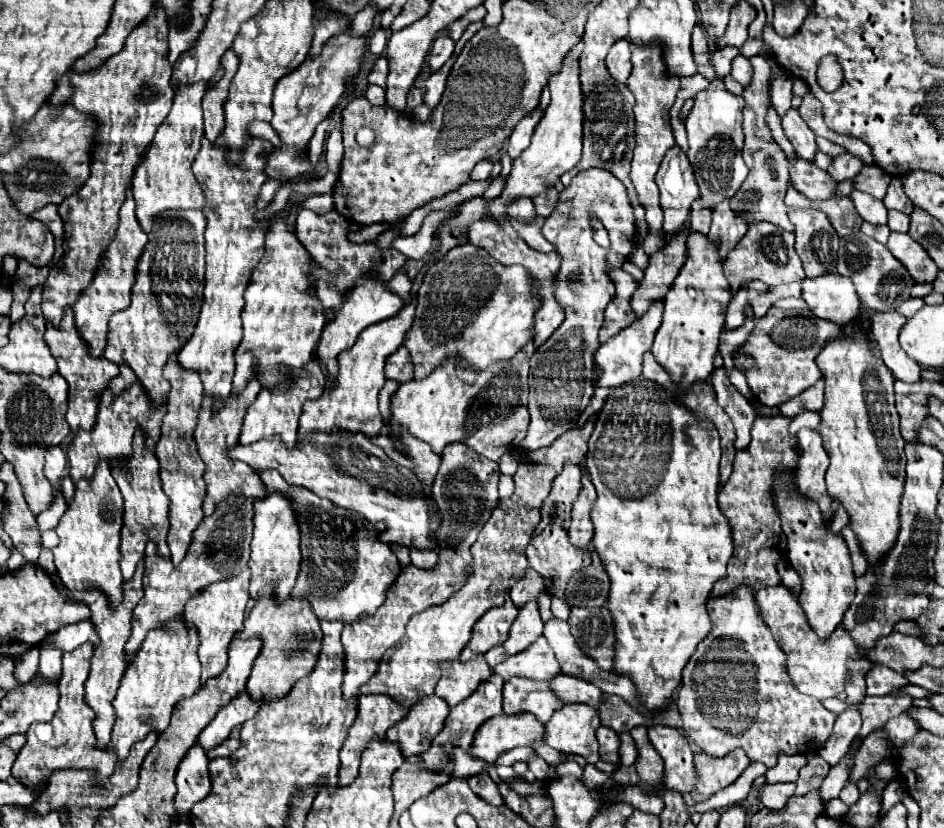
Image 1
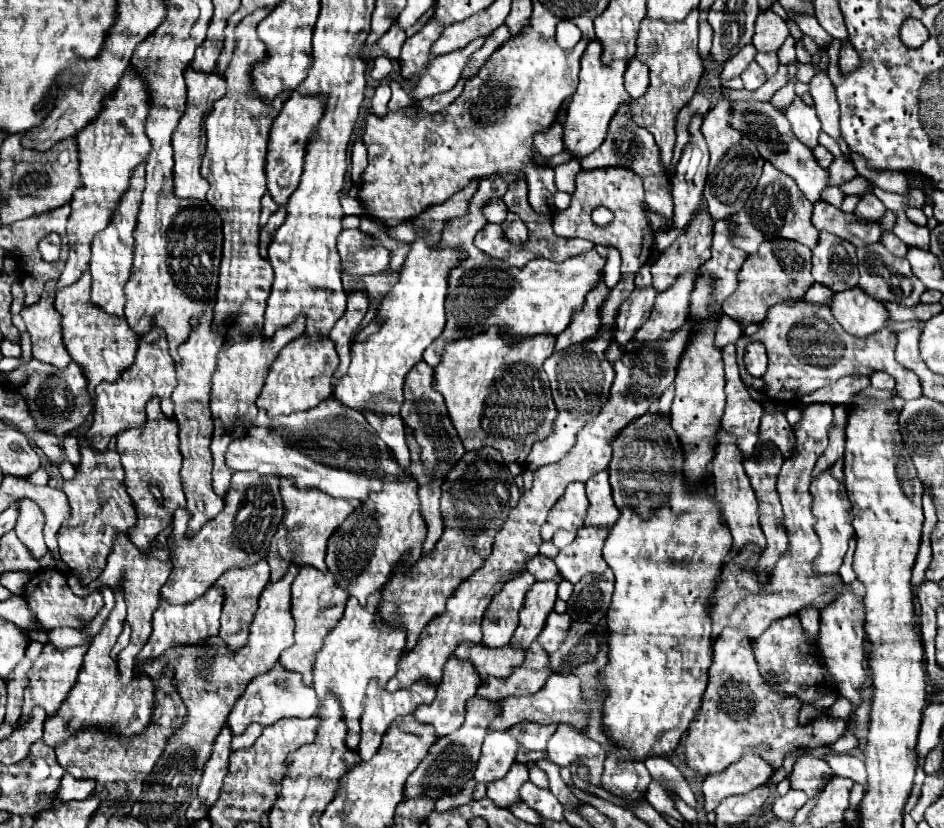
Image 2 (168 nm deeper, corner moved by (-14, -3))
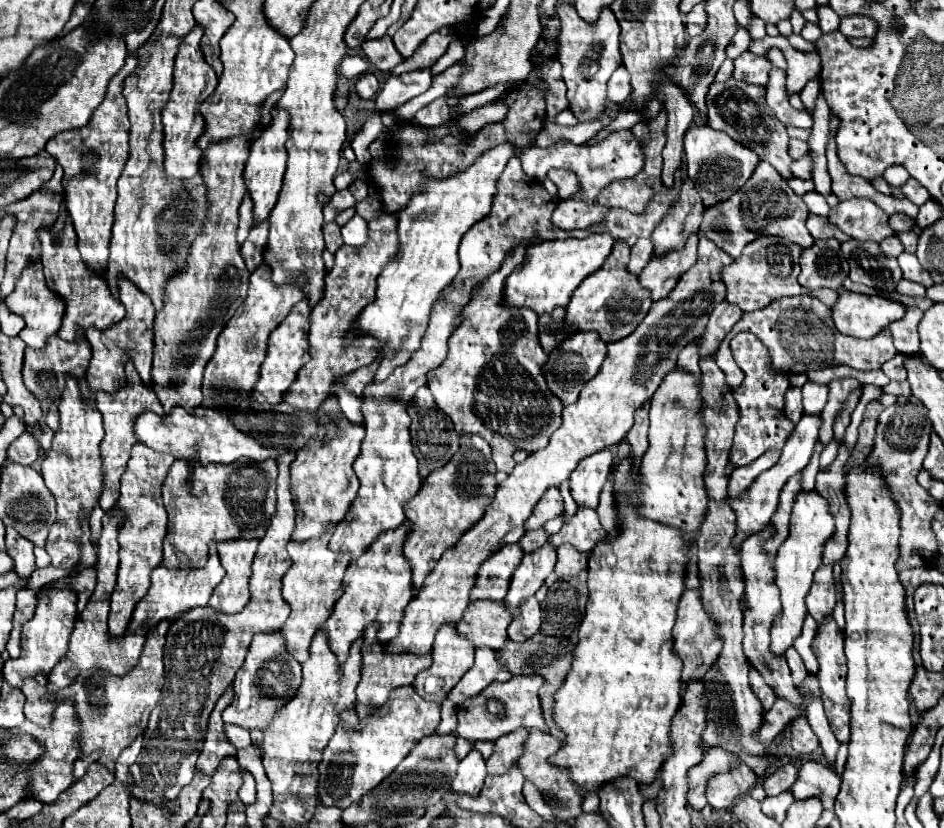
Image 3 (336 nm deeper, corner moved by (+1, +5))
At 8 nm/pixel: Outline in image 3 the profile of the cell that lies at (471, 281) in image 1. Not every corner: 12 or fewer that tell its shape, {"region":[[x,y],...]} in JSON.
{"region":[[603,232],[529,246],[505,302],[567,306],[617,242]]}

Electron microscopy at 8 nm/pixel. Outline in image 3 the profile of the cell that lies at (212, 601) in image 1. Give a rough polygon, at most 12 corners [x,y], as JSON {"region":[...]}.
{"region":[[257,540],[217,548],[227,574],[209,606],[235,614],[249,602]]}

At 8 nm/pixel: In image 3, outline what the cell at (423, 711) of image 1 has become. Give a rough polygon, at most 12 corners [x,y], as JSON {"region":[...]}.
{"region":[[443,624],[417,694],[443,702],[473,666],[473,642]]}

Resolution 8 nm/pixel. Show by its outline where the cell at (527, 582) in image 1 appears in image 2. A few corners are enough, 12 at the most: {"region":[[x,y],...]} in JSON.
{"region":[[544,556],[528,562],[528,572],[536,580],[554,580],[558,568]]}

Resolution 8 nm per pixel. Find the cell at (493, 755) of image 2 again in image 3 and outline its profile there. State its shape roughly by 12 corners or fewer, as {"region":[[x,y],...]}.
{"region":[[475,748],[459,762],[449,790],[477,796],[485,760]]}

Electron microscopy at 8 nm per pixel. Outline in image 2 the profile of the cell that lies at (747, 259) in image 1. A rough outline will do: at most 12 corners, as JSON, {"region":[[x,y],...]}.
{"region":[[764,240],[722,312],[760,324],[812,286],[810,248]]}

